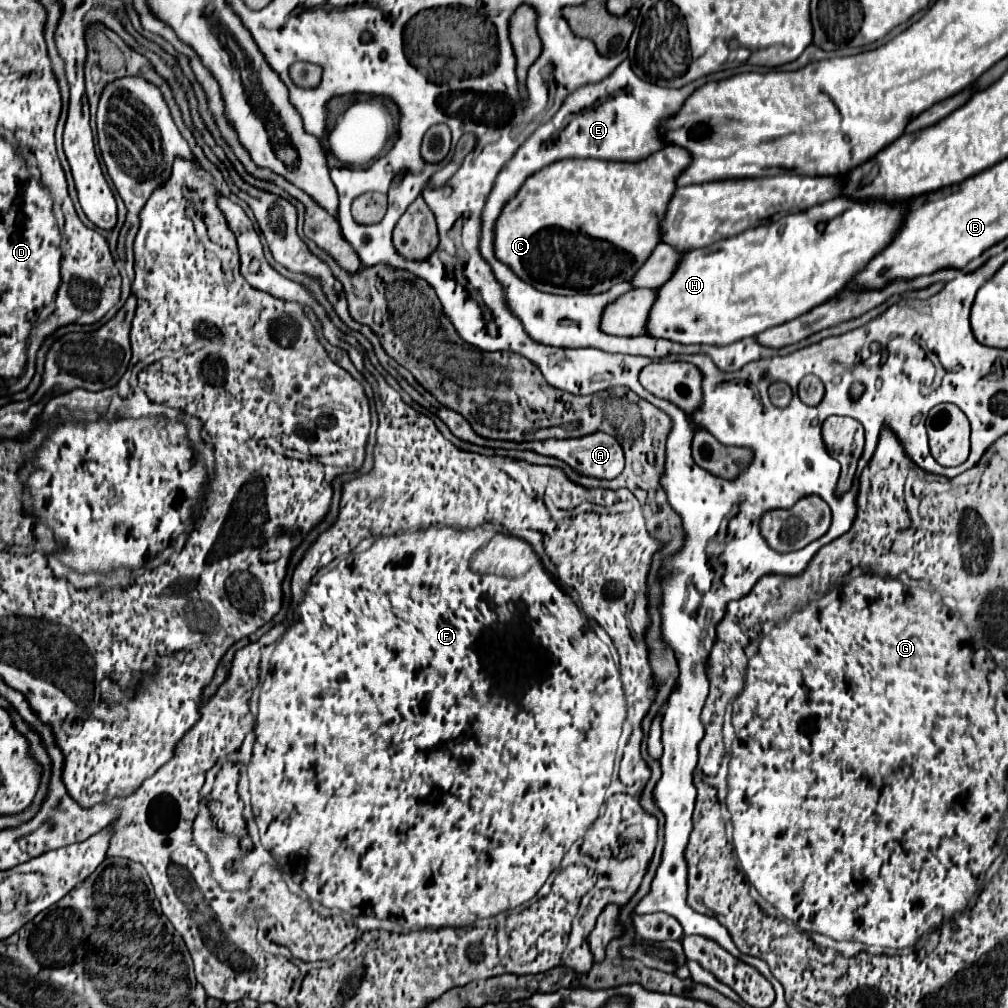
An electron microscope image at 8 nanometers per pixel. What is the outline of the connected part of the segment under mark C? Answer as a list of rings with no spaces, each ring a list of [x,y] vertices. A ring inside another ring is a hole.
[[[668,145],[648,159],[634,163],[614,163],[596,159],[556,161],[522,185],[496,221],[496,257],[536,289],[554,295],[604,293],[620,281],[632,281],[636,269],[644,265],[648,253],[660,243],[660,221],[668,201],[676,191],[676,177],[688,167],[688,149]]]

